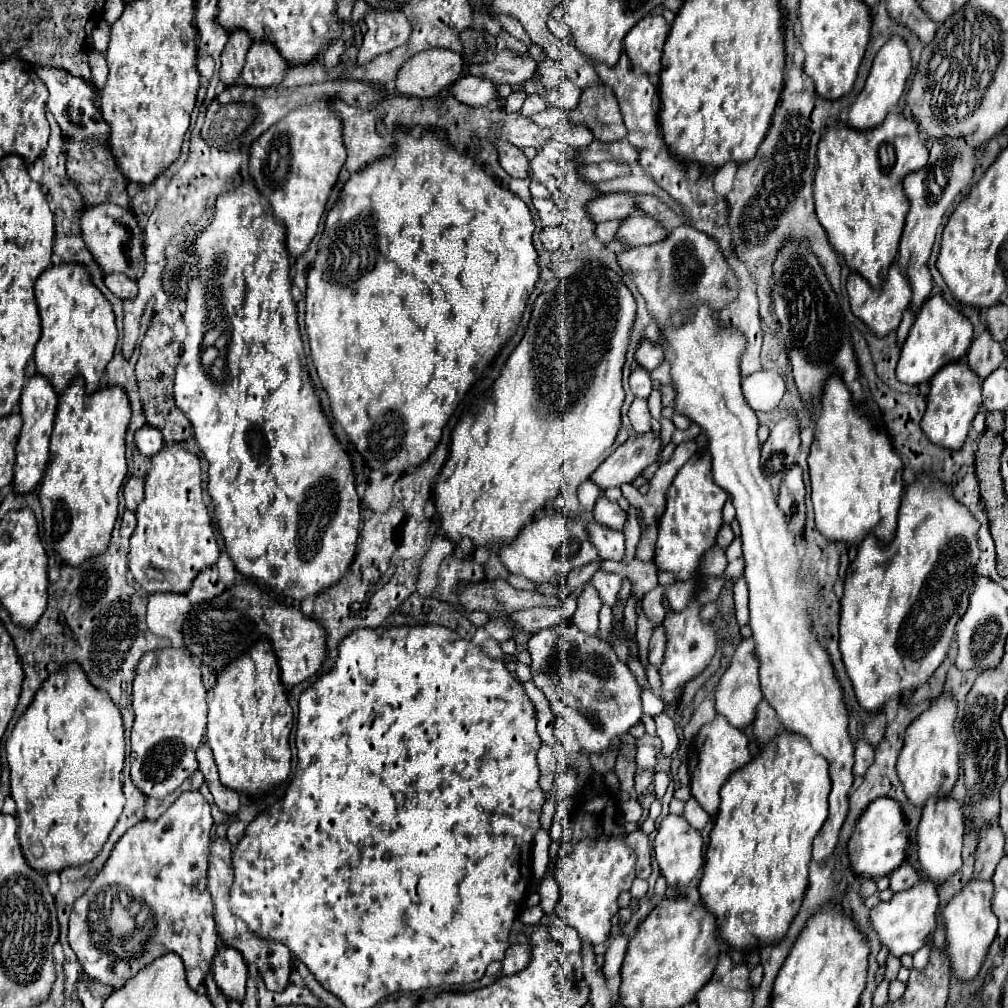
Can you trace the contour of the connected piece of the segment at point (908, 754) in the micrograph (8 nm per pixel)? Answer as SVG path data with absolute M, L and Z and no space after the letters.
M941 694L933 706L929 710L925 710L907 730L905 734L905 746L899 754L897 760L897 774L905 786L905 794L909 798L909 802L913 806L925 806L927 798L931 796L947 796L957 780L959 774L959 744L957 744L957 736L955 736L955 716L957 716L957 700L951 694Z

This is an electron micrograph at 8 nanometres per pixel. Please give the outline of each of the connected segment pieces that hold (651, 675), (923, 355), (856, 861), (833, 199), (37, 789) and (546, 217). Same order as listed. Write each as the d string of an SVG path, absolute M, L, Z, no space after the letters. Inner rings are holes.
M647 662L647 664L645 664L645 674L647 674L647 680L649 680L649 684L653 686L655 694L659 696L659 694L661 694L661 682L659 682L659 672L657 672L657 668L651 668L651 664Z
M931 296L919 310L917 318L915 318L915 324L913 328L909 330L909 336L901 348L901 358L899 358L899 364L897 364L897 378L899 382L903 384L921 384L921 382L929 382L933 378L933 374L937 370L941 370L943 366L947 366L949 362L959 362L969 346L971 346L971 340L973 340L973 324L957 310L953 308L949 302L943 300L943 296Z
M877 798L865 808L851 834L847 846L851 870L855 874L869 878L889 876L897 866L901 866L905 858L905 846L907 846L907 834L905 834L905 820L901 814L901 806L897 806L897 802L889 802L889 798ZM857 846L861 846L859 854L855 852Z
M889 112L885 122L873 130L859 132L847 126L831 126L819 142L813 192L817 218L829 236L829 244L843 256L845 264L875 288L885 282L889 266L897 258L897 248L909 210L909 198L903 192L903 180L907 174L921 170L927 164L927 156L929 150L923 144L917 122L913 122L913 118L903 118L903 114L897 112Z
M67 666L65 670L59 670L57 674L49 676L49 680L43 682L41 690L35 694L35 700L31 702L29 710L19 718L17 726L13 728L7 744L5 744L5 750L7 750L7 762L9 762L9 770L11 770L11 798L15 800L17 804L17 822L19 822L19 830L17 830L17 836L19 836L19 844L21 844L21 850L23 850L23 856L27 860L27 864L37 870L37 872L61 872L63 868L69 868L69 866L81 866L85 862L89 862L93 856L97 856L103 848L103 844L107 842L111 830L115 828L121 812L123 812L123 806L125 806L125 796L123 796L123 790L121 790L121 770L123 770L123 764L125 764L125 738L123 738L123 718L119 714L119 710L113 706L111 698L107 694L101 694L101 690L93 688L85 676L85 672L79 668L79 666ZM39 844L43 848L43 854L33 854L31 852L31 846Z
M533 198L533 204L535 204L537 212L539 212L539 218L541 218L543 226L559 224L559 210L557 210L557 206L551 200L547 200L547 198Z

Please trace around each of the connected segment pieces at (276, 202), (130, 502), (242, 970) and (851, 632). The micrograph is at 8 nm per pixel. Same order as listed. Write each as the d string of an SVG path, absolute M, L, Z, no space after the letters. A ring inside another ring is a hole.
M327 100L299 106L253 142L249 174L255 188L269 200L273 216L285 224L285 246L289 256L301 258L309 250L343 162L341 122Z
M131 476L125 484L125 502L127 502L127 508L135 512L135 508L143 502L143 478L135 478Z
M221 944L213 958L213 976L217 980L219 990L225 996L243 1000L245 980L247 980L247 964L243 962L239 950L233 950L231 946Z
M917 478L905 490L895 538L887 546L881 546L873 536L863 540L845 580L839 626L839 648L847 674L855 686L857 702L863 710L879 712L889 698L919 688L945 660L947 648L955 636L957 620L965 614L969 594L973 592L977 554L977 524L969 510L959 502L953 502L941 486L925 486L925 478ZM907 662L915 662L915 672L907 670Z

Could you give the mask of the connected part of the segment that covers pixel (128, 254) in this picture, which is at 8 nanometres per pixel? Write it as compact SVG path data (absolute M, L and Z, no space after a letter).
M111 202L87 204L79 218L79 228L85 240L85 246L89 248L89 252L93 254L93 260L101 266L105 274L123 272L133 280L137 280L143 274L143 268L145 268L143 238L141 238L141 228L135 216L131 214L131 210L125 210Z

